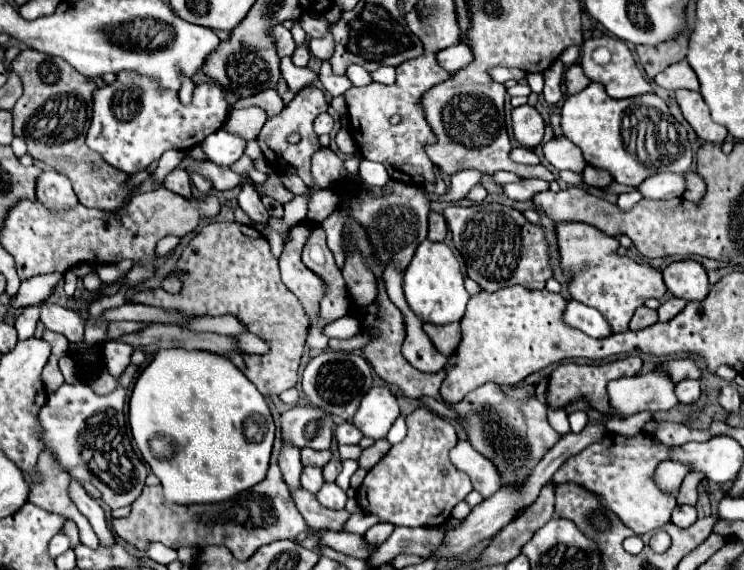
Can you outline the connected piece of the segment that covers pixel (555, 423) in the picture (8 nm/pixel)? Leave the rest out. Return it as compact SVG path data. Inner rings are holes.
M549 408L549 420L551 420L551 426L553 426L561 436L565 436L565 434L569 432L569 422L567 422L565 410L553 410L553 408Z

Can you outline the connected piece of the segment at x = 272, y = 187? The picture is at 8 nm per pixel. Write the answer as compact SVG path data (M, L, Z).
M275 172L267 174L267 180L263 184L257 184L257 194L269 196L269 198L281 202L281 204L287 204L287 202L291 202L295 198L295 194L283 186L281 178Z

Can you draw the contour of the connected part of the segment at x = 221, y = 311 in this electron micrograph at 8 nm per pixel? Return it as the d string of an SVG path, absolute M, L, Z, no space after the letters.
M211 222L187 244L175 270L185 274L183 288L177 294L157 288L137 292L129 302L173 310L187 318L231 314L247 332L253 332L269 346L269 352L261 356L243 354L243 374L257 386L257 390L263 396L273 396L297 384L303 346L309 334L309 316L299 298L281 282L279 262L259 230L237 222Z

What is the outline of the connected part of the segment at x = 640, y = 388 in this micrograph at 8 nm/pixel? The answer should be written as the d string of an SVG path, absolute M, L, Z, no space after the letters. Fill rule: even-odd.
M655 368L647 374L637 374L631 378L617 378L607 384L607 394L613 412L605 414L605 420L631 416L643 410L659 412L669 410L677 404L675 382L667 376L663 368Z

